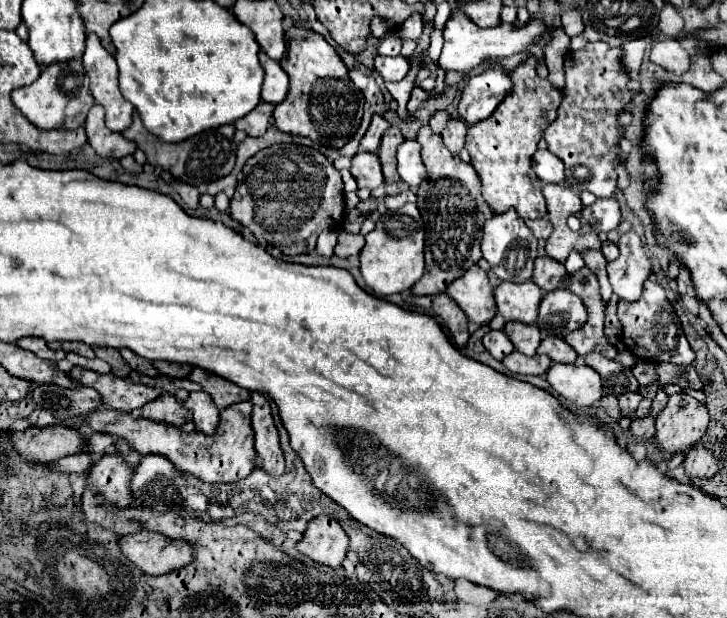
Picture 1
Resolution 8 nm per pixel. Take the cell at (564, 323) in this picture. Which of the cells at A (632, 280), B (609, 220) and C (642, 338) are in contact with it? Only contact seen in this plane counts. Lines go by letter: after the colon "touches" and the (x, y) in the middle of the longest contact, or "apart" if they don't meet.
A: apart
B: apart
C: apart

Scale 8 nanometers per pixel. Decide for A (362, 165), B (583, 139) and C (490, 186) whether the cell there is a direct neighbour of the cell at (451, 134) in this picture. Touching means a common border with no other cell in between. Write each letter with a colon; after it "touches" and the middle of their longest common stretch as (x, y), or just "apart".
A: apart
B: apart
C: touches (465, 136)

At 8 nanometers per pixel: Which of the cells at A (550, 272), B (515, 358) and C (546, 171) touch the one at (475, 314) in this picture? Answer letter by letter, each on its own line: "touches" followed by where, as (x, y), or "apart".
A: apart
B: apart
C: apart

